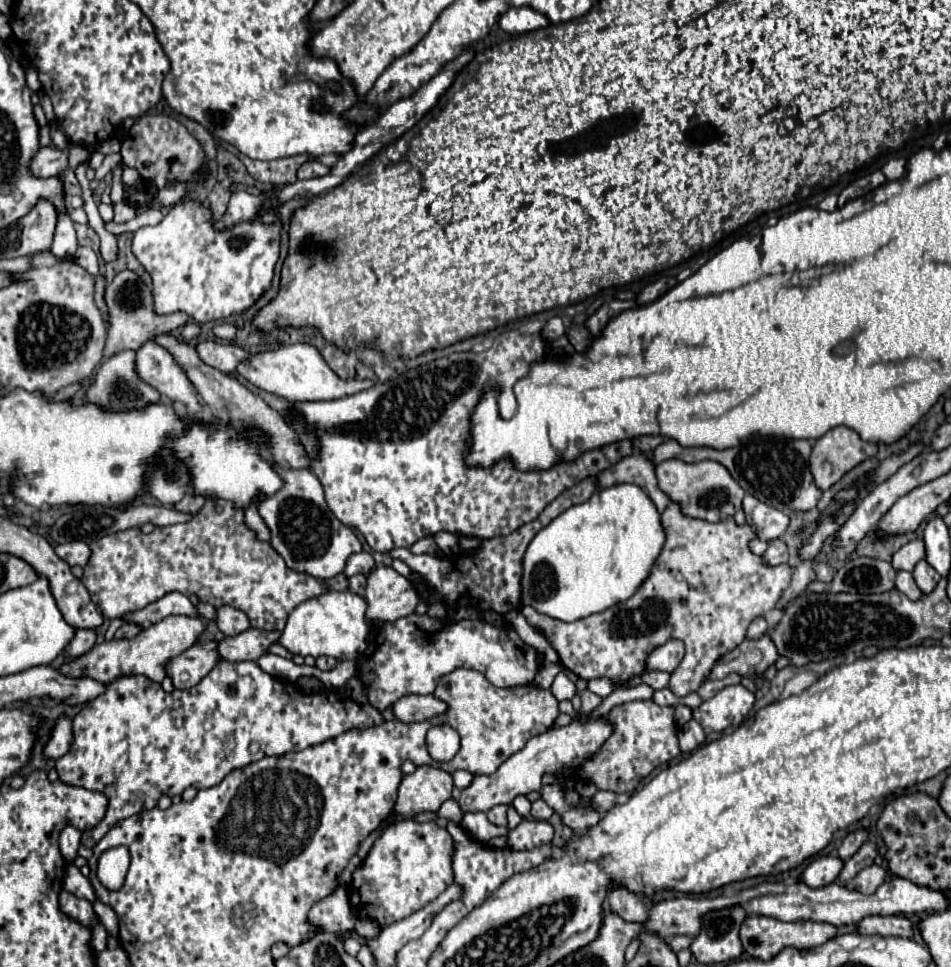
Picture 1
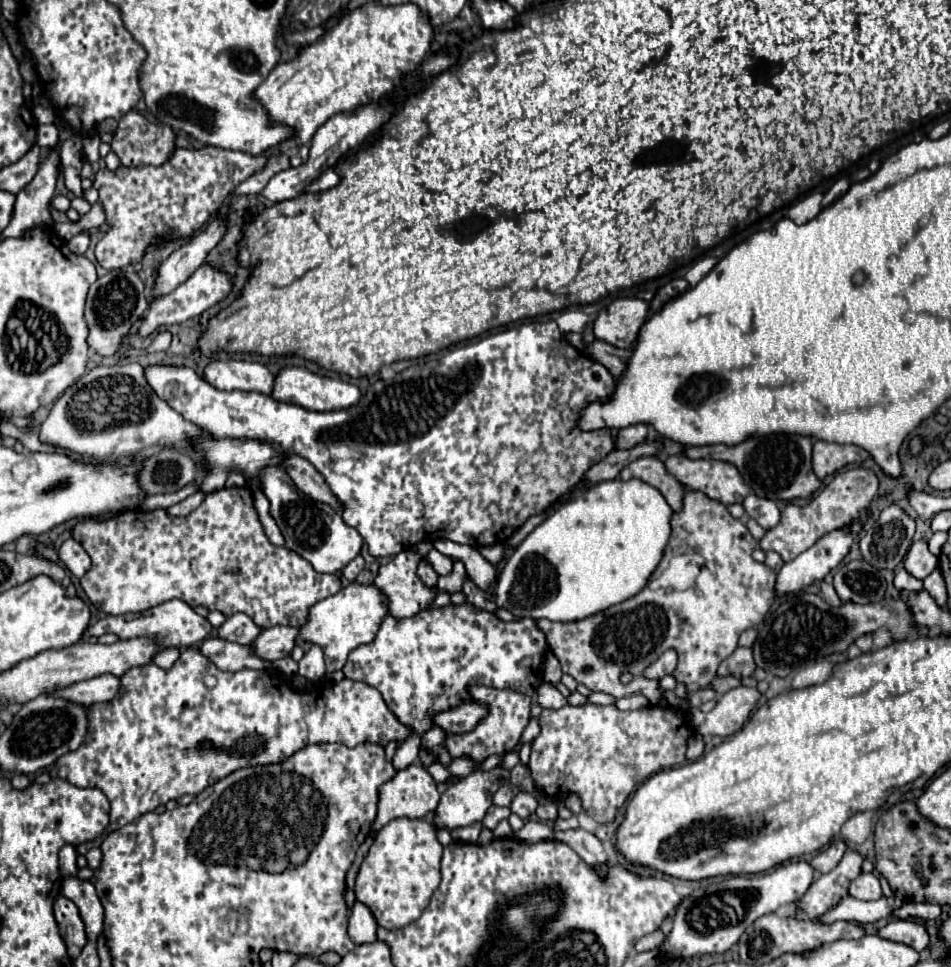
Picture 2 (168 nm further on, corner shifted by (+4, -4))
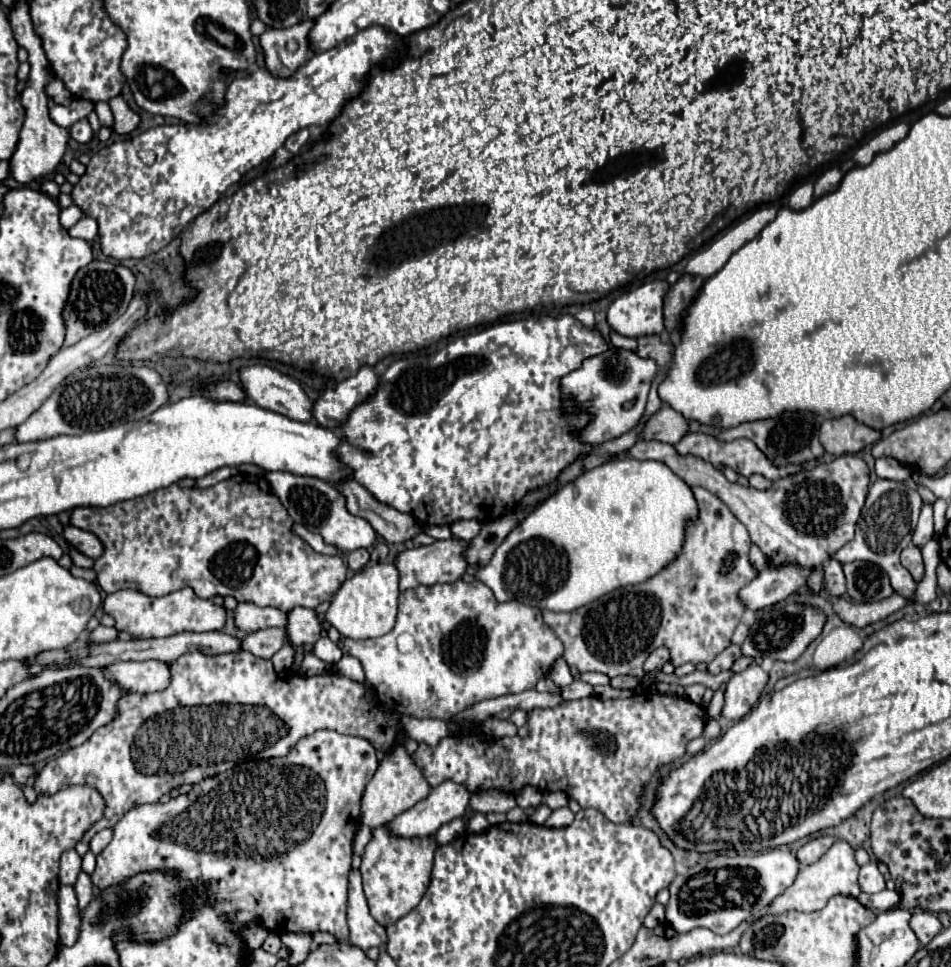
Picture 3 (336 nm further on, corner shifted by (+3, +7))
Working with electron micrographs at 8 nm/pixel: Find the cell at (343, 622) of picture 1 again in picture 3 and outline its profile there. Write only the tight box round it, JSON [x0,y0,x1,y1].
[326,563,398,639]

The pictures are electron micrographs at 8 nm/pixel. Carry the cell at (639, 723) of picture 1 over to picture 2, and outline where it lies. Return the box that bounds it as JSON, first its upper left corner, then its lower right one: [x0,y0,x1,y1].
[529,706,691,822]

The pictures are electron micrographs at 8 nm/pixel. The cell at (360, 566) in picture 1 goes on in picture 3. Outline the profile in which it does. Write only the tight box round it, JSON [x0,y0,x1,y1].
[348,549,370,571]

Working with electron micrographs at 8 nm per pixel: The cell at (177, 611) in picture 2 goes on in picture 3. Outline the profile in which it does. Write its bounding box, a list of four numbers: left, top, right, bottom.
[104,587,226,639]

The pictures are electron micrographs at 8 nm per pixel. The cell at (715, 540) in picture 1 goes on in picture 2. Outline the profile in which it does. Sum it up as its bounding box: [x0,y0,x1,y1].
[537,492,777,704]

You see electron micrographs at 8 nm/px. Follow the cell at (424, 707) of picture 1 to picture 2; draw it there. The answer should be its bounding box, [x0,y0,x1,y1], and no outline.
[433,702,487,732]

